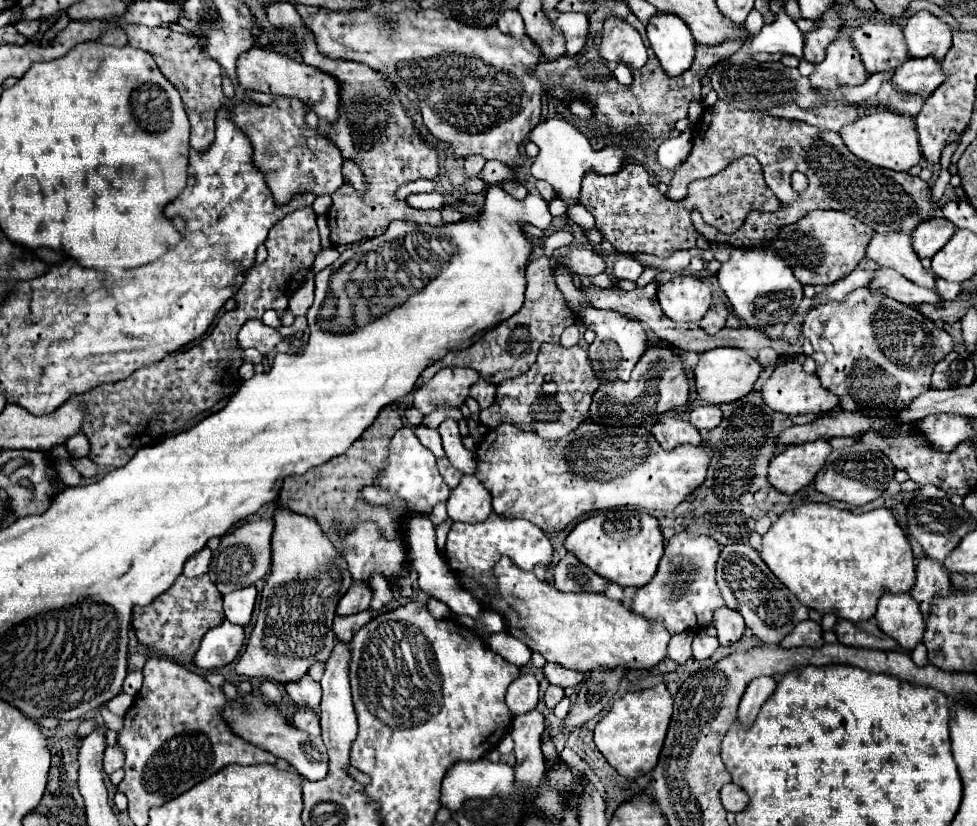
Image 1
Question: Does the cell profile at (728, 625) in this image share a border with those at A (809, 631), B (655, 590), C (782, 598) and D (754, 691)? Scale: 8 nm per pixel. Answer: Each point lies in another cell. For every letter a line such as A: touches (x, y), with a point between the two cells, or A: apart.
A: apart
B: touches (713, 612)
C: touches (737, 612)
D: apart

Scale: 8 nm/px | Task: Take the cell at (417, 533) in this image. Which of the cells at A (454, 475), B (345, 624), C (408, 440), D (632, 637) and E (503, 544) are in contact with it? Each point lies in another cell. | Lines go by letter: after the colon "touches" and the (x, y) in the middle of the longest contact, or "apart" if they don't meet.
A: apart
B: apart
C: touches (416, 513)
D: touches (477, 598)
E: touches (449, 566)

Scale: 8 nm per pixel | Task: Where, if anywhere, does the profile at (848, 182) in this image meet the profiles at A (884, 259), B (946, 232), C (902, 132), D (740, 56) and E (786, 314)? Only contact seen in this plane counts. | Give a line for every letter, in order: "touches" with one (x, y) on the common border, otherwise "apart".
A: touches (893, 233)
B: touches (922, 222)
C: touches (864, 160)
D: touches (777, 117)
E: touches (745, 247)

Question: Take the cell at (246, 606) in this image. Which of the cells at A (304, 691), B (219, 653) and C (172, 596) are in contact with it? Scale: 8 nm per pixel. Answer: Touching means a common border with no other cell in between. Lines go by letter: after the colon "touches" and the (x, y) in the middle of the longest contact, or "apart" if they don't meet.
A: apart
B: touches (233, 623)
C: touches (222, 608)

